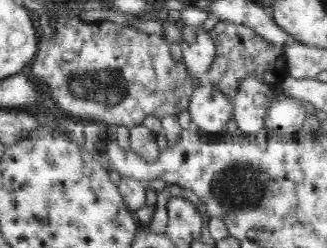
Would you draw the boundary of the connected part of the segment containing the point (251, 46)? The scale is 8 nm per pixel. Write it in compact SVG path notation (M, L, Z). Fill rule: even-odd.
M218 21L209 33L216 47L216 56L203 76L204 82L213 84L229 98L236 94L241 80L245 77L253 76L275 87L286 78L288 71L282 48L264 40L252 27Z

